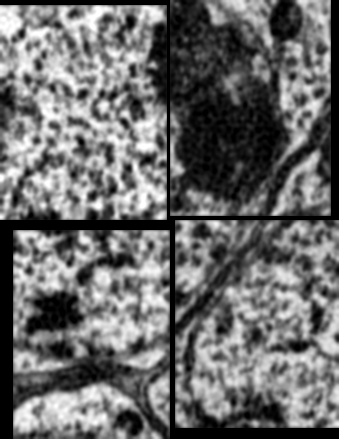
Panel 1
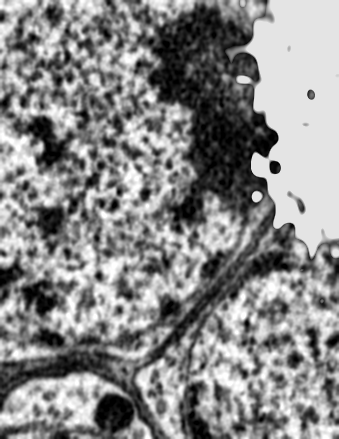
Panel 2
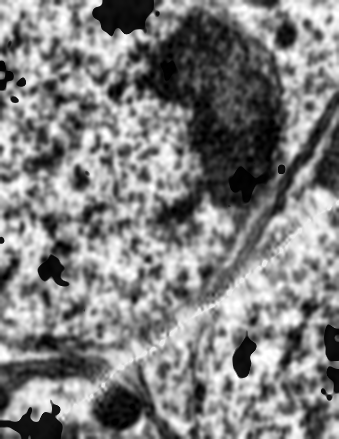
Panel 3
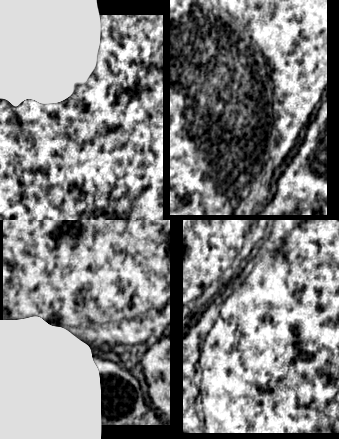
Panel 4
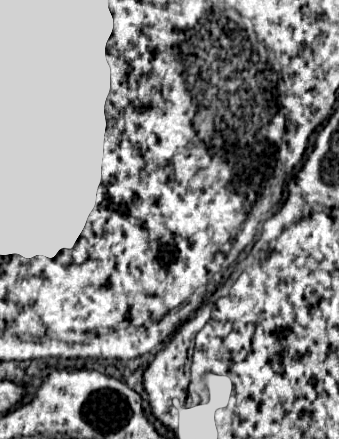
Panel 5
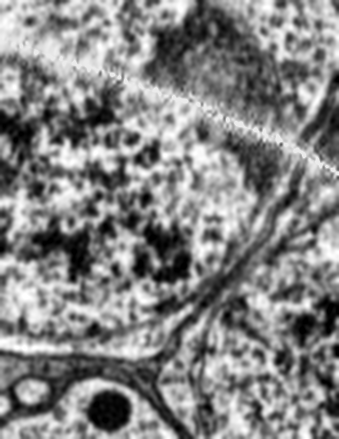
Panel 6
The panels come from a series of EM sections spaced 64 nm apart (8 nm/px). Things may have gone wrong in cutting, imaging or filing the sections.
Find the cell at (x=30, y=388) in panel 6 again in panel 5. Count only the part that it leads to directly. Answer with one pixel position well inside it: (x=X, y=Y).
(x=3, y=396)

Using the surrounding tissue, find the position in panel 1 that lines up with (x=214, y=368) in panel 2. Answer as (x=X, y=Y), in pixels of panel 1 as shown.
(x=219, y=357)

